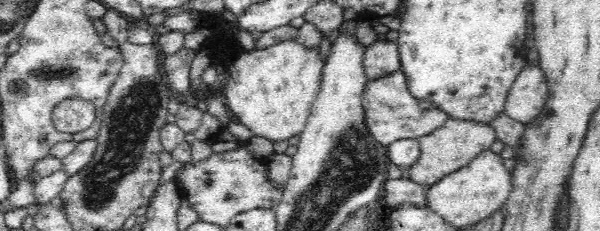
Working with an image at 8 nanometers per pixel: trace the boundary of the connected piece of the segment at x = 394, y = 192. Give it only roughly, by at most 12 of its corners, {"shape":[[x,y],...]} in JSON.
{"shape":[[406,176],[384,182],[384,203],[426,207],[423,185]]}

